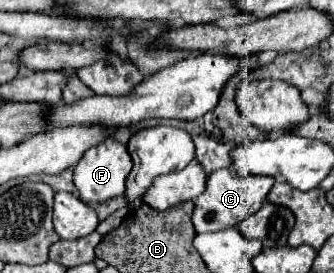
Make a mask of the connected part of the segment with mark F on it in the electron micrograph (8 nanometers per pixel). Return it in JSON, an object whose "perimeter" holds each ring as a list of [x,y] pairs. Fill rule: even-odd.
{"perimeter":[[[107,137],[99,145],[91,147],[79,159],[79,163],[75,167],[75,175],[73,175],[73,181],[75,181],[75,187],[79,189],[81,201],[91,205],[91,203],[103,203],[107,199],[123,195],[125,193],[125,179],[127,179],[131,167],[133,167],[131,155],[127,151],[127,145],[121,143],[121,141],[117,141],[113,137]]]}

